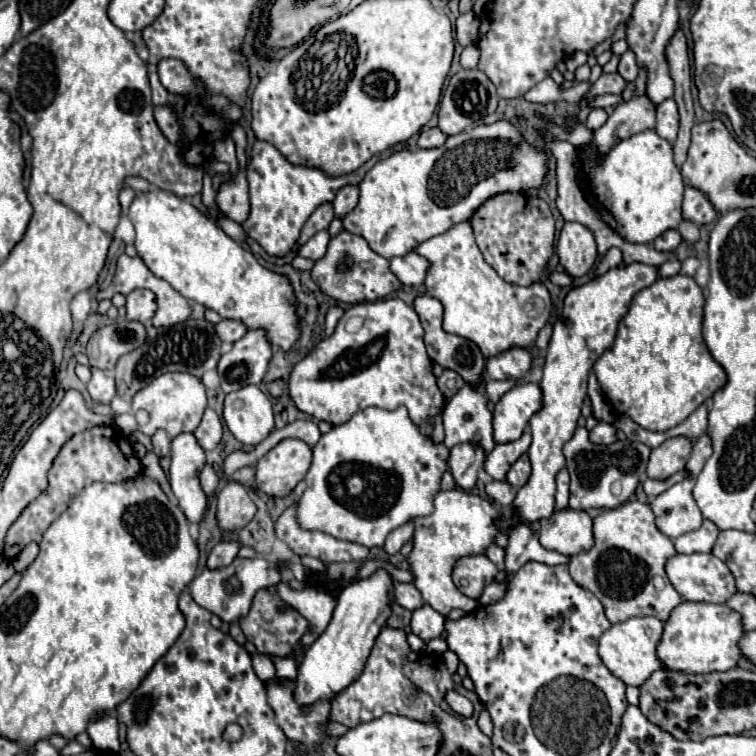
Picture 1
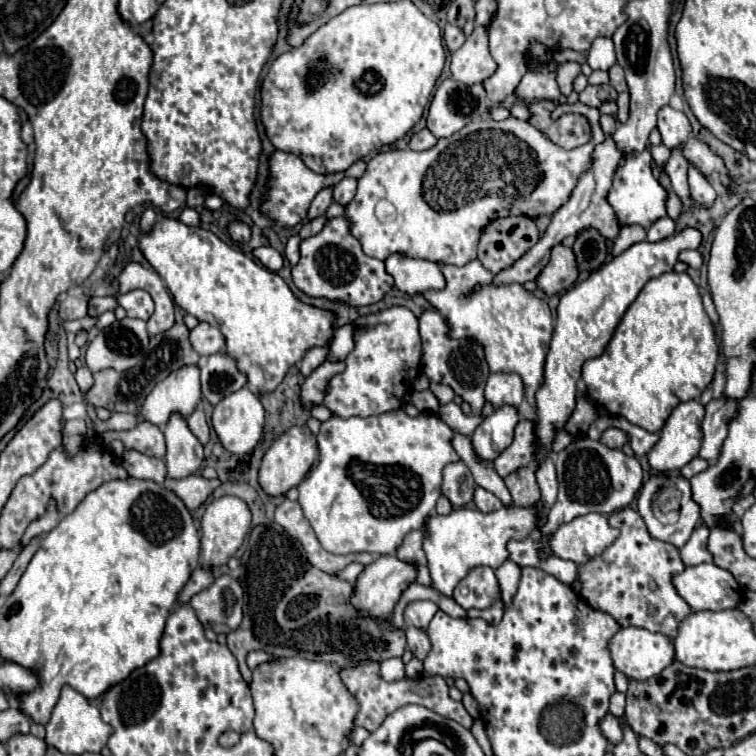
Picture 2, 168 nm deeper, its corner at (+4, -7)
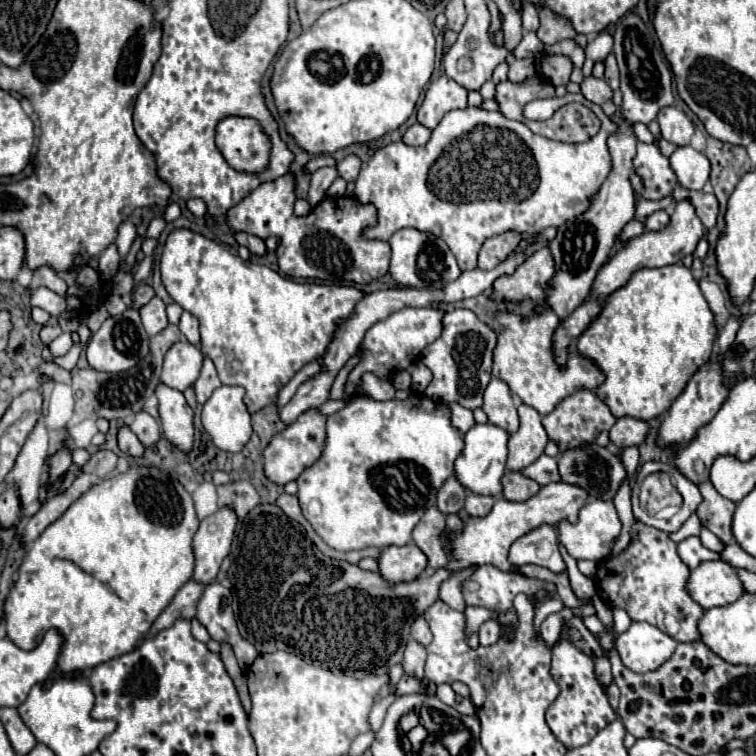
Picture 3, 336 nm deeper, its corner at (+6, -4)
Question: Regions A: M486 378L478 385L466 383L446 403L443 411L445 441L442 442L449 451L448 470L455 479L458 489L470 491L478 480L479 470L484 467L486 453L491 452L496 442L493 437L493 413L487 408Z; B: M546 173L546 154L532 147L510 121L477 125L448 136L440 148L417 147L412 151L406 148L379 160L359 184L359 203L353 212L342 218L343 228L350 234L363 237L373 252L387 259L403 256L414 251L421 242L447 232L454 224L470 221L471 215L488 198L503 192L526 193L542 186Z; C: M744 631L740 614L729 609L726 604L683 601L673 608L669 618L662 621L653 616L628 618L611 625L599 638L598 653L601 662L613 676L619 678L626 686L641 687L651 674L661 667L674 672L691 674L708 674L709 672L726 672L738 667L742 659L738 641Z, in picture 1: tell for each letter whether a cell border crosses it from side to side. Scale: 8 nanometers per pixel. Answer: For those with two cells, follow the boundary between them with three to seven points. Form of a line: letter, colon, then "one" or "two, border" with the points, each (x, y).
A: two, border (449, 449), (457, 443), (475, 442), (485, 453)
B: one
C: two, border (663, 621), (661, 635), (655, 648), (656, 655), (662, 666)

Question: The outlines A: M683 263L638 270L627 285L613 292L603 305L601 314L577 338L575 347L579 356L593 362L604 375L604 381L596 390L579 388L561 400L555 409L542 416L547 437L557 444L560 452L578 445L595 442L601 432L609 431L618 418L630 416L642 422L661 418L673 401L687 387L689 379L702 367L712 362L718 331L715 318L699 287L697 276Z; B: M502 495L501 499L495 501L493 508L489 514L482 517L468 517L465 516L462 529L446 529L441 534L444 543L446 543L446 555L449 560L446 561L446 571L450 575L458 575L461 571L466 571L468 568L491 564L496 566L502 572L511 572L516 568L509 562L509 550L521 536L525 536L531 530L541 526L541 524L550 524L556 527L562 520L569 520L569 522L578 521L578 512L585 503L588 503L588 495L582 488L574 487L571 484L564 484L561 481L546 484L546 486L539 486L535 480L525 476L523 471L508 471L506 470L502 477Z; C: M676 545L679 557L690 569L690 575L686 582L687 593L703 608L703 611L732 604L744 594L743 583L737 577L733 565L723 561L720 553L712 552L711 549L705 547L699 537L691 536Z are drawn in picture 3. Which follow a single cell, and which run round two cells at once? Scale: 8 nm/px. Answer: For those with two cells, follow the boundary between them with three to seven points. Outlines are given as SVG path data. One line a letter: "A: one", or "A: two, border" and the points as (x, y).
A: two, border (594, 390), (594, 394), (617, 418)
B: two, border (541, 487), (533, 495), (521, 501), (510, 501), (504, 498)
C: two, border (721, 560), (704, 560), (690, 569)

